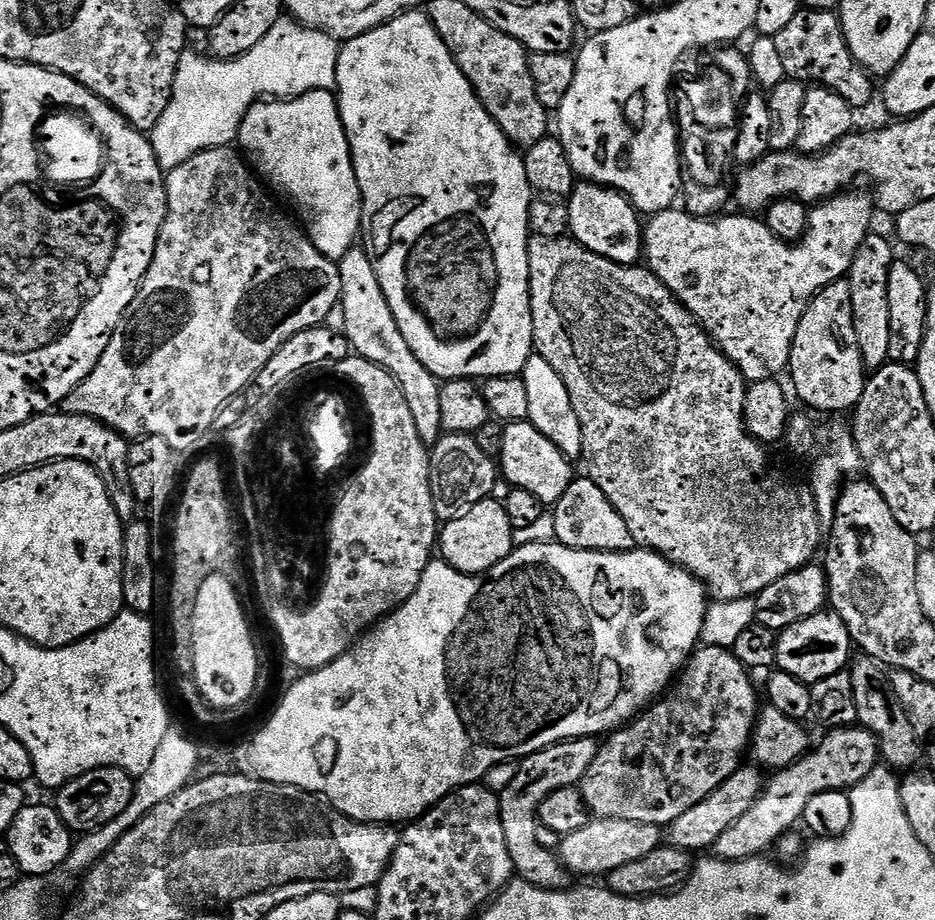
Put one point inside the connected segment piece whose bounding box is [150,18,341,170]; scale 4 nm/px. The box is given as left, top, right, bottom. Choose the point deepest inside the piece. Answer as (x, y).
(210, 98)

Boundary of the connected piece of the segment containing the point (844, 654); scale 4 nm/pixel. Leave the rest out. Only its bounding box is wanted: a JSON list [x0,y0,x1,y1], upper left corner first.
[776,610,854,686]

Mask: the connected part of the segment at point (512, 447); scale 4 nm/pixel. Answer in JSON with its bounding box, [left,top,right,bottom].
[498,422,574,506]

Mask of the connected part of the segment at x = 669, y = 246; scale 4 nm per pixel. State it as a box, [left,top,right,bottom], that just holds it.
[643,190,874,382]

